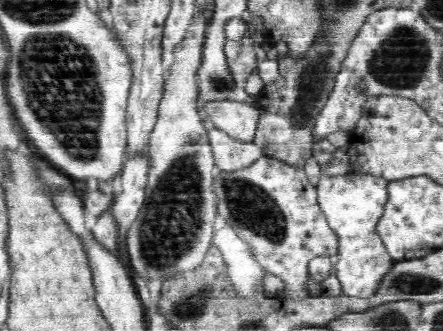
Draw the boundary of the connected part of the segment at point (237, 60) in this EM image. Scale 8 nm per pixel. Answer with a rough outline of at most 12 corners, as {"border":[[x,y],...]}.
{"border":[[249,31],[224,45],[229,69],[238,84],[258,66]]}

